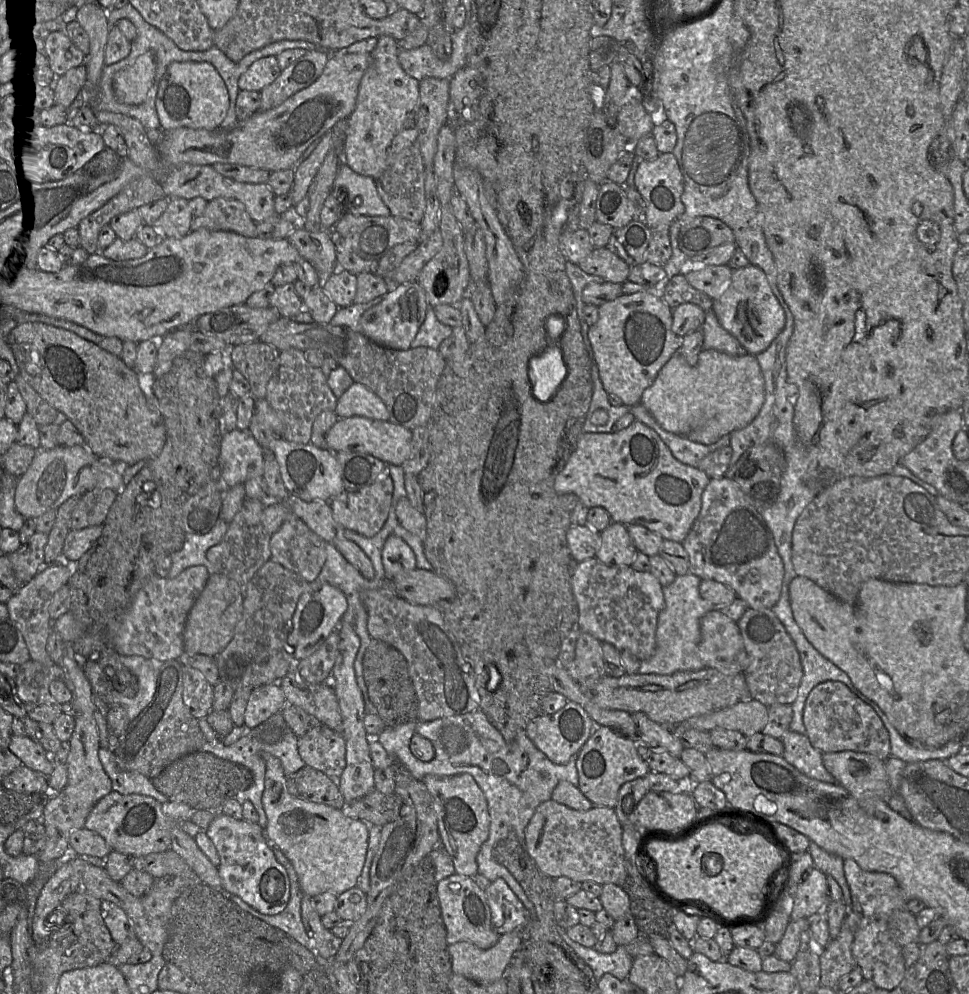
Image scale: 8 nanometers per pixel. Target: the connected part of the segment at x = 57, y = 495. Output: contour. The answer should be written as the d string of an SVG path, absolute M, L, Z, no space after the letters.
M85 445L39 450L27 471L17 481L15 509L25 519L36 519L49 510L57 509L69 498L81 496L95 488L121 492L125 486L122 467L124 465L98 458Z

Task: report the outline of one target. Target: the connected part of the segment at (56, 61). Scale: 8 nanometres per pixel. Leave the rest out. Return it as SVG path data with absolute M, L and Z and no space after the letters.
M57 30L43 37L49 55L49 67L56 77L84 65L86 56L80 51L64 30Z

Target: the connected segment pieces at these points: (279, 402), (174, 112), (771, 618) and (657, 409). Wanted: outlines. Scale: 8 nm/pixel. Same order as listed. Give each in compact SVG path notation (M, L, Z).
M290 348L280 352L278 366L267 385L265 399L284 422L284 440L311 443L312 426L323 411L335 411L338 398L327 383L321 368L313 367L303 351Z
M172 62L159 83L155 108L162 131L187 127L215 130L220 127L229 109L226 85L209 62Z
M750 609L737 621L748 665L743 675L750 697L767 707L774 704L792 705L797 698L803 668L795 643L772 609Z
M702 349L699 353L697 364L693 366L687 363L686 359L680 353L680 351L673 354L672 357L660 369L653 383L644 390L639 404L646 408L657 421L657 423L665 430L696 443L711 444L719 440L722 436L728 435L731 432L744 428L750 424L758 415L764 403L764 398L764 378L756 356L748 353L742 356L730 356L713 349Z

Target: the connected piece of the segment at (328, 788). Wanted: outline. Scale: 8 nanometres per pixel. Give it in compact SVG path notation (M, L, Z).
M307 766L288 778L295 781L299 797L302 799L338 810L346 810L346 802L336 779Z

